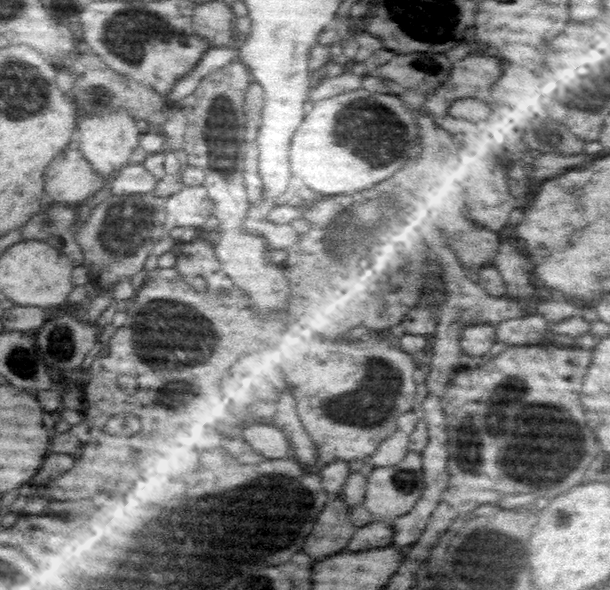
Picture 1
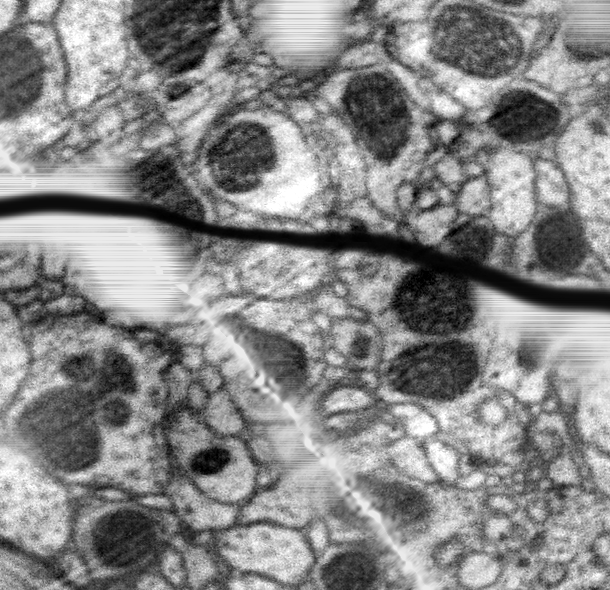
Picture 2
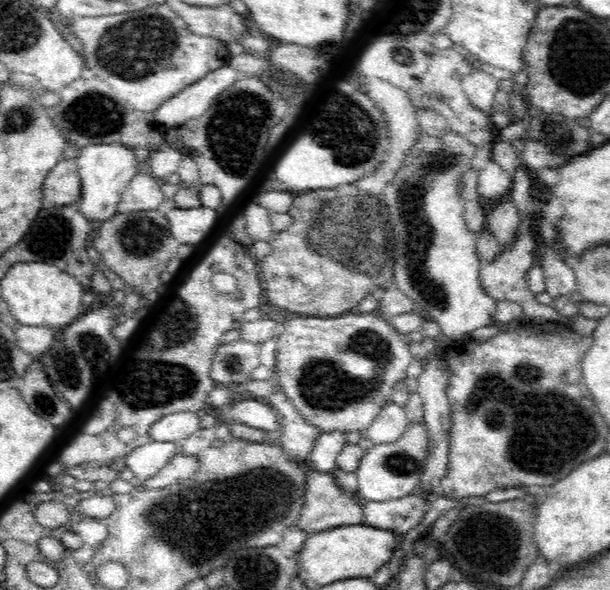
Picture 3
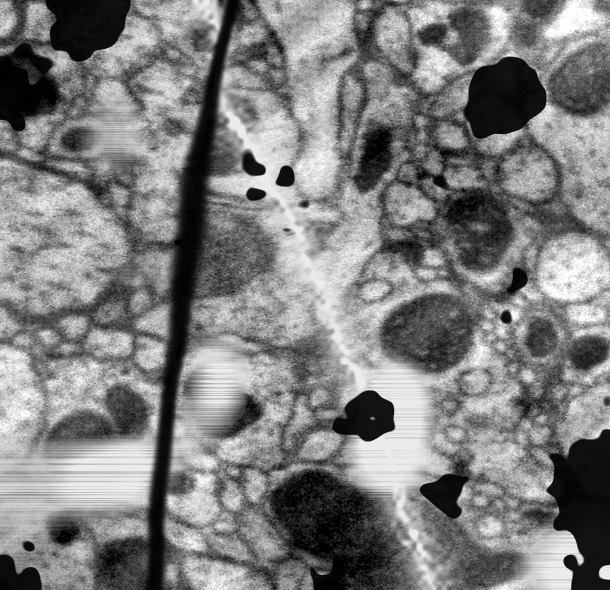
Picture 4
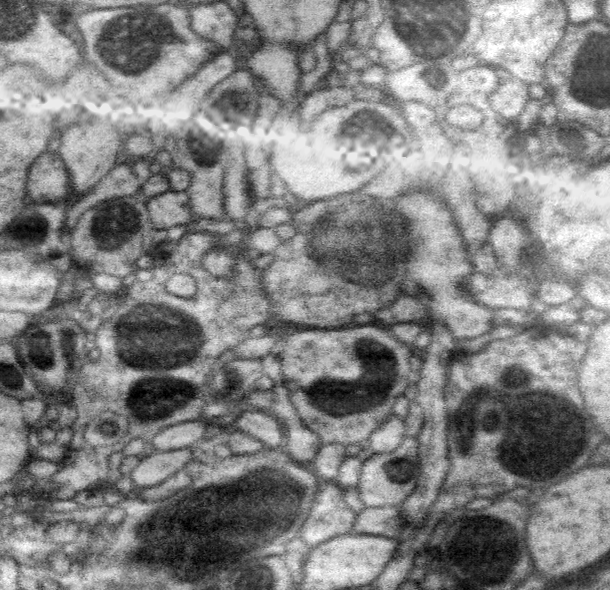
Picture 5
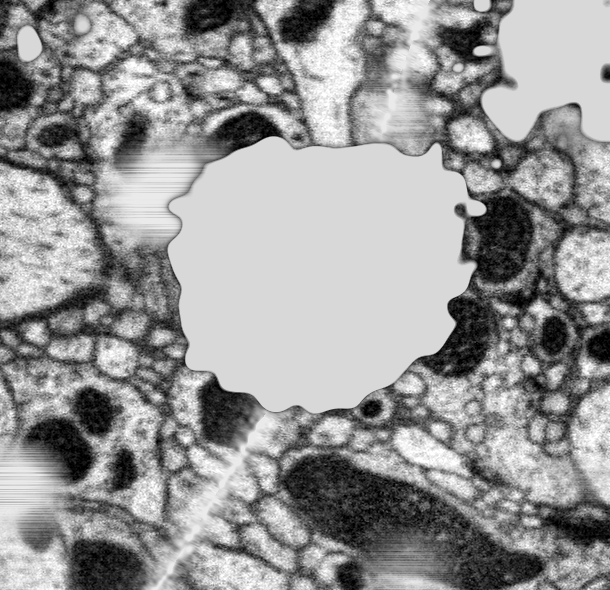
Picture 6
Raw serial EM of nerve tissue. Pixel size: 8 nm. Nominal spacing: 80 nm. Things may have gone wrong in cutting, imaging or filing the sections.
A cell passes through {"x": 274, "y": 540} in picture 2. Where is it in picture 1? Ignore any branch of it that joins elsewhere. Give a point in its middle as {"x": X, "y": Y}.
{"x": 350, "y": 578}

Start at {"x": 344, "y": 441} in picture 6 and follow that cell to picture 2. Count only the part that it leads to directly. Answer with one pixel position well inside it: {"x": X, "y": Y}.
{"x": 347, "y": 399}

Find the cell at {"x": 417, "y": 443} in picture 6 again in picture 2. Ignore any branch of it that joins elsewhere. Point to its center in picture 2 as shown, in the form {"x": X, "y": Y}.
{"x": 445, "y": 460}

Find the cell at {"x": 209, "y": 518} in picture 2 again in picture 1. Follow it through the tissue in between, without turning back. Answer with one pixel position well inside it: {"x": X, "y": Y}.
{"x": 378, "y": 534}

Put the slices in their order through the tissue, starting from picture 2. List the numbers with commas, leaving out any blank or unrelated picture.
2, 3, 5, 1, 4, 6

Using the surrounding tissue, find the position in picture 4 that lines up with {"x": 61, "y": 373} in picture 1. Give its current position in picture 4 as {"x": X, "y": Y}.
{"x": 545, "y": 370}

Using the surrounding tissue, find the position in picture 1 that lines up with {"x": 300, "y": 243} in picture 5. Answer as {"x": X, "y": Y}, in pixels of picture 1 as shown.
{"x": 318, "y": 239}

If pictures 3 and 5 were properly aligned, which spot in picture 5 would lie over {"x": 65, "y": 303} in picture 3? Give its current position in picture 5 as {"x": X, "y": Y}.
{"x": 41, "y": 289}

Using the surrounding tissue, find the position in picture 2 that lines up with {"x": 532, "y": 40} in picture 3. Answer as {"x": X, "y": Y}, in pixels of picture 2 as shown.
{"x": 56, "y": 64}

